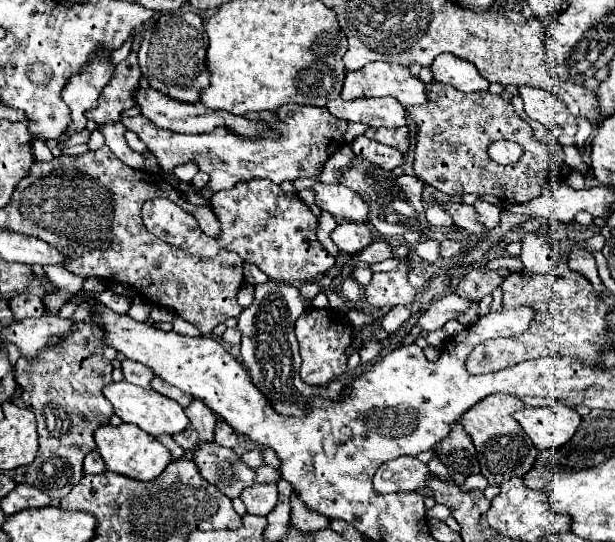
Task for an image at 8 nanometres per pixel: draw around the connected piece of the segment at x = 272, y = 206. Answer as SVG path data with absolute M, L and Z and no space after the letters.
M241 181L233 189L219 191L213 195L213 211L221 223L219 237L225 239L225 249L257 265L269 279L307 283L335 265L335 259L317 239L317 217L313 211L297 193L285 193L273 181Z

